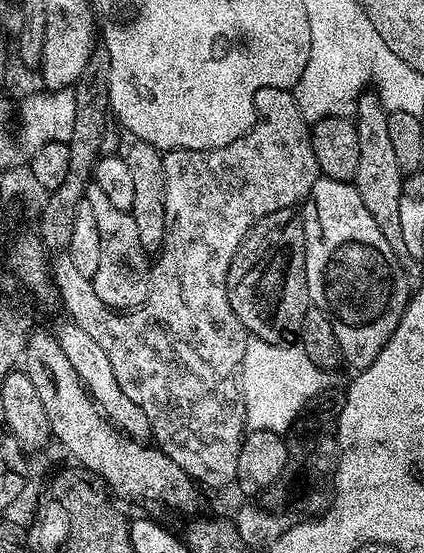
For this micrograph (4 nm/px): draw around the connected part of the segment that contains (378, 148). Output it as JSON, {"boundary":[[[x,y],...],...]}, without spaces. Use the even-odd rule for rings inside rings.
{"boundary":[[[364,97],[357,106],[357,136],[361,148],[361,160],[357,164],[357,172],[353,179],[353,185],[359,189],[361,200],[365,200],[365,208],[369,208],[369,216],[377,220],[377,228],[381,228],[381,236],[389,240],[389,248],[397,252],[405,251],[405,236],[401,232],[401,192],[403,191],[403,169],[397,164],[397,156],[393,153],[393,144],[389,140],[389,124],[387,123],[388,111],[384,110],[382,102],[374,97]]]}

